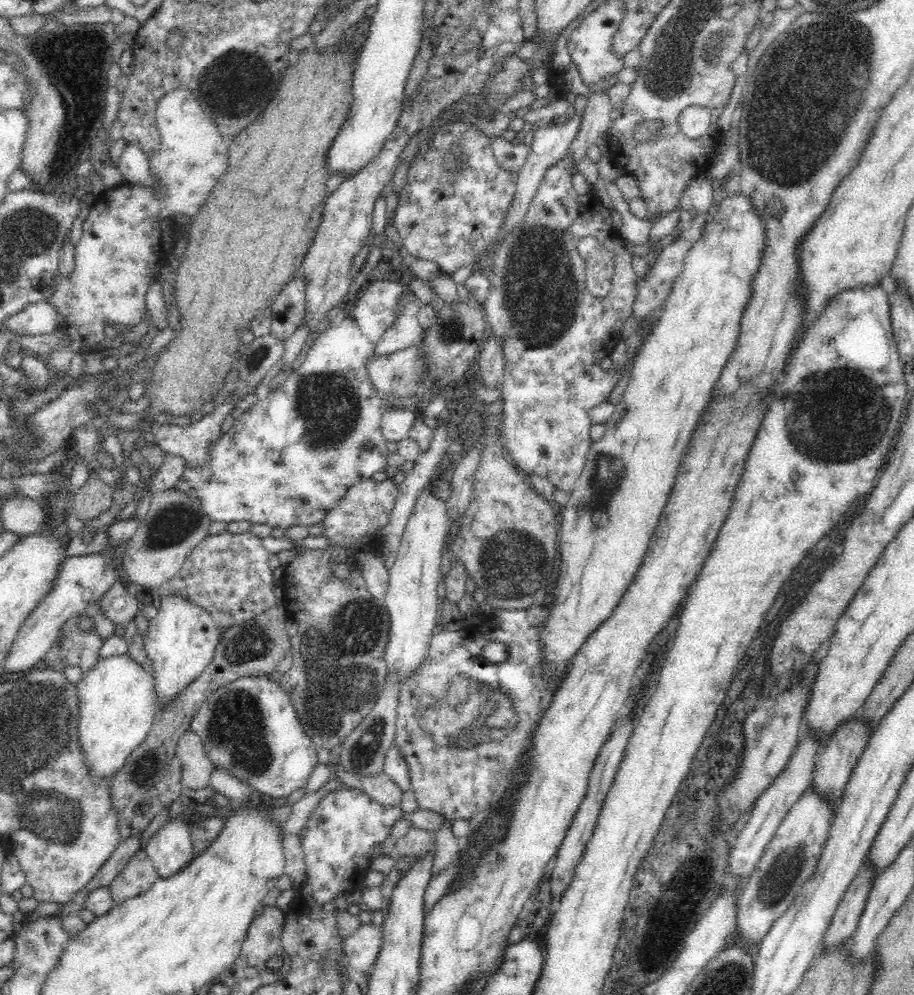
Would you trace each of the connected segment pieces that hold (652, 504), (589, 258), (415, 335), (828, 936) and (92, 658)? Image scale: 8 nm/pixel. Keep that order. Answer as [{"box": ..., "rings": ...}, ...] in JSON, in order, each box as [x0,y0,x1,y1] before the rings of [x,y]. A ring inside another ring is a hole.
[{"box":[540,193,764,715],"rings":[[[737,193],[724,198],[700,238],[688,250],[682,270],[666,298],[657,322],[637,350],[630,378],[622,398],[604,423],[604,435],[589,448],[582,474],[571,493],[570,500],[561,509],[558,539],[560,541],[560,573],[556,587],[547,602],[548,618],[540,636],[542,669],[548,675],[548,692],[540,702],[540,715],[551,703],[553,694],[565,675],[576,652],[588,636],[604,624],[623,597],[644,559],[651,535],[654,533],[665,505],[674,488],[679,466],[685,458],[690,436],[705,410],[712,390],[738,340],[740,320],[753,292],[753,280],[764,254],[764,224],[754,203]]]},{"box":[577,236,613,298],"rings":[[[584,236],[577,249],[585,260],[586,289],[596,298],[608,296],[613,287],[612,253],[593,236]]]},{"box":[373,293,423,356],"rings":[[[412,293],[401,300],[401,311],[396,320],[382,334],[373,354],[386,356],[412,346],[423,338],[423,329],[418,323],[420,299]]]},{"box":[823,862,875,948],"rings":[[[864,862],[850,886],[842,895],[842,900],[835,910],[832,922],[825,932],[823,948],[836,948],[855,933],[868,893],[873,885],[875,874],[870,862]]]},{"box":[58,616,102,671],"rings":[[[72,616],[71,620],[64,624],[58,636],[60,654],[66,666],[78,666],[82,671],[89,671],[99,660],[98,650],[102,647],[102,639],[96,630],[83,632],[80,630],[80,616]]]}]

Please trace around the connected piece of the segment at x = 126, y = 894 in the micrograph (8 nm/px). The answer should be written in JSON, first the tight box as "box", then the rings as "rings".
{"box":[108,849,159,905],"rings":[[[140,849],[128,861],[128,864],[124,865],[108,888],[113,902],[119,905],[126,899],[146,892],[158,879],[159,874],[153,862],[148,858],[146,851]]]}

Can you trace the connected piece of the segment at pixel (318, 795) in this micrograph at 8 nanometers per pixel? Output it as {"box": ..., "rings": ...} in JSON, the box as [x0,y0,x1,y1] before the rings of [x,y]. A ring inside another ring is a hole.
{"box":[284,779,352,835],"rings":[[[329,779],[317,791],[306,793],[300,800],[297,800],[291,806],[291,813],[286,822],[284,822],[284,830],[290,834],[299,835],[302,827],[306,824],[308,817],[316,808],[318,802],[329,792],[341,790],[344,787],[346,789],[352,788],[345,786],[345,784],[338,779]]]}

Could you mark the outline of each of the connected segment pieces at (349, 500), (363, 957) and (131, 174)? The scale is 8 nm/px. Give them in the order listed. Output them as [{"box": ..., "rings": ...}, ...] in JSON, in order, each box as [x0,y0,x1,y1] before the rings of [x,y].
[{"box":[321,473,399,557],"rings":[[[390,473],[372,479],[360,480],[360,482],[348,489],[346,496],[340,500],[340,503],[335,508],[332,508],[332,511],[328,511],[328,515],[322,520],[324,532],[322,532],[321,536],[328,538],[330,547],[335,545],[336,547],[344,547],[344,549],[351,551],[351,557],[353,557],[353,552],[360,545],[359,542],[363,537],[370,537],[377,531],[381,532],[389,524],[391,513],[395,508],[398,489],[399,485],[392,480]]]},{"box":[343,924,382,973],"rings":[[[361,924],[355,932],[343,940],[343,960],[348,965],[359,972],[370,973],[375,966],[380,948],[382,946],[382,926]]]},{"box":[117,144,159,190],"rings":[[[127,144],[120,156],[117,168],[132,184],[146,185],[154,190],[159,187],[157,178],[153,178],[149,169],[149,158],[134,144]]]}]

